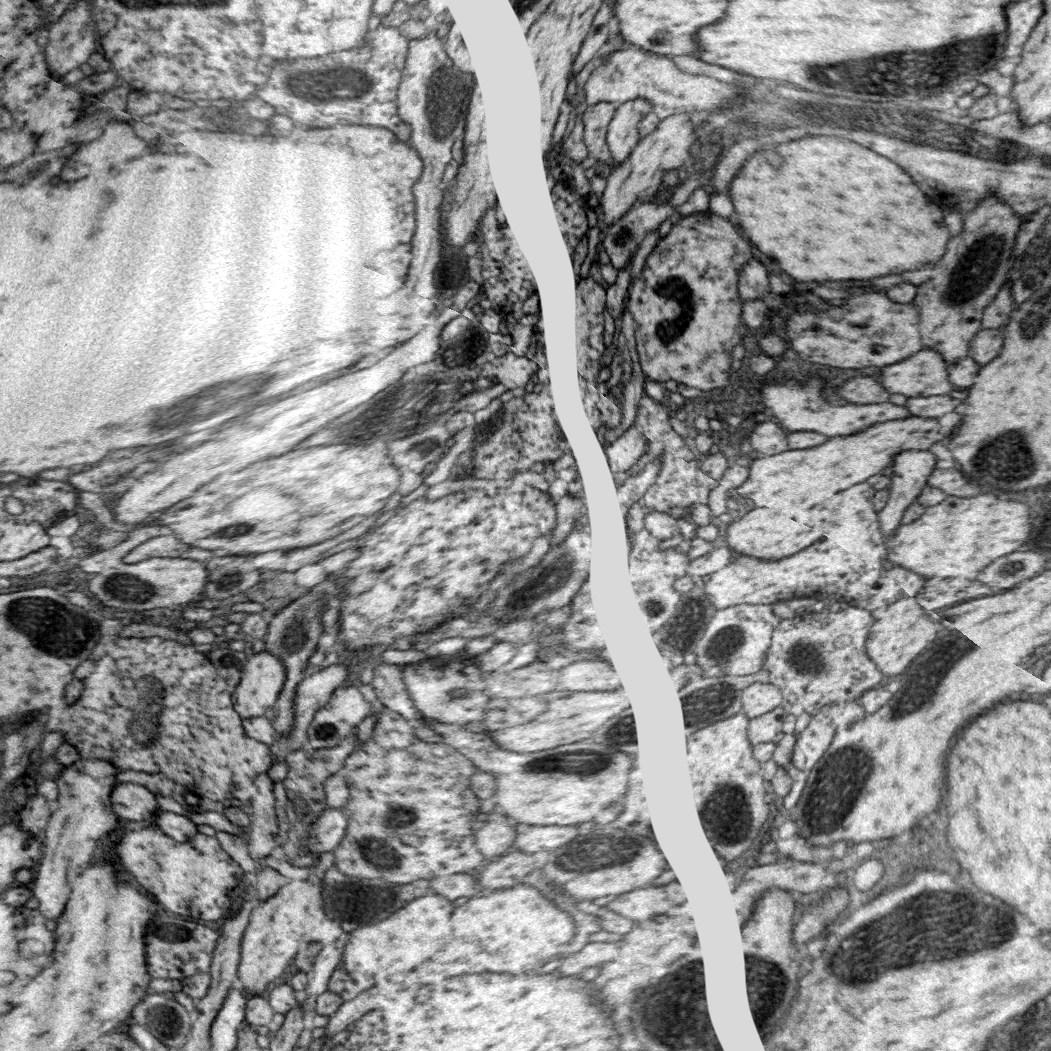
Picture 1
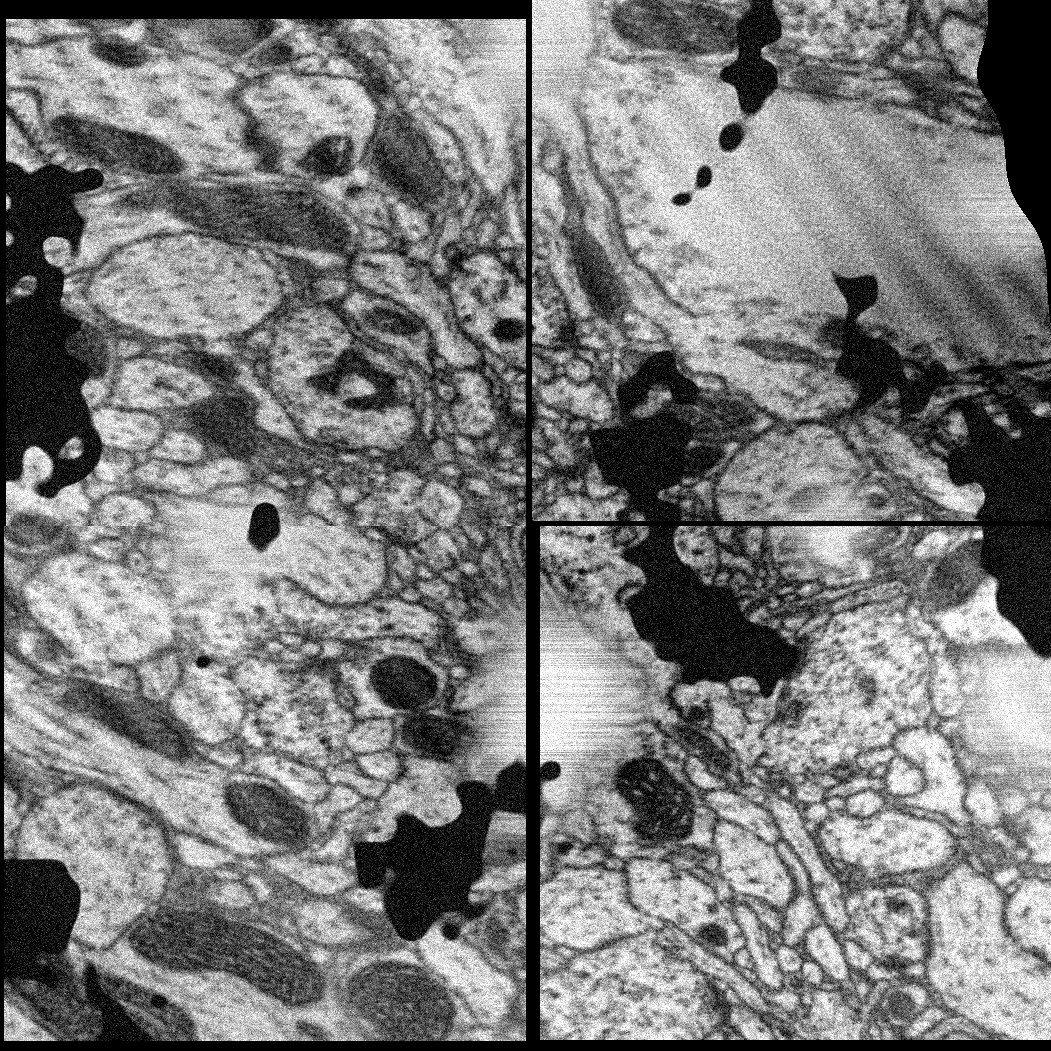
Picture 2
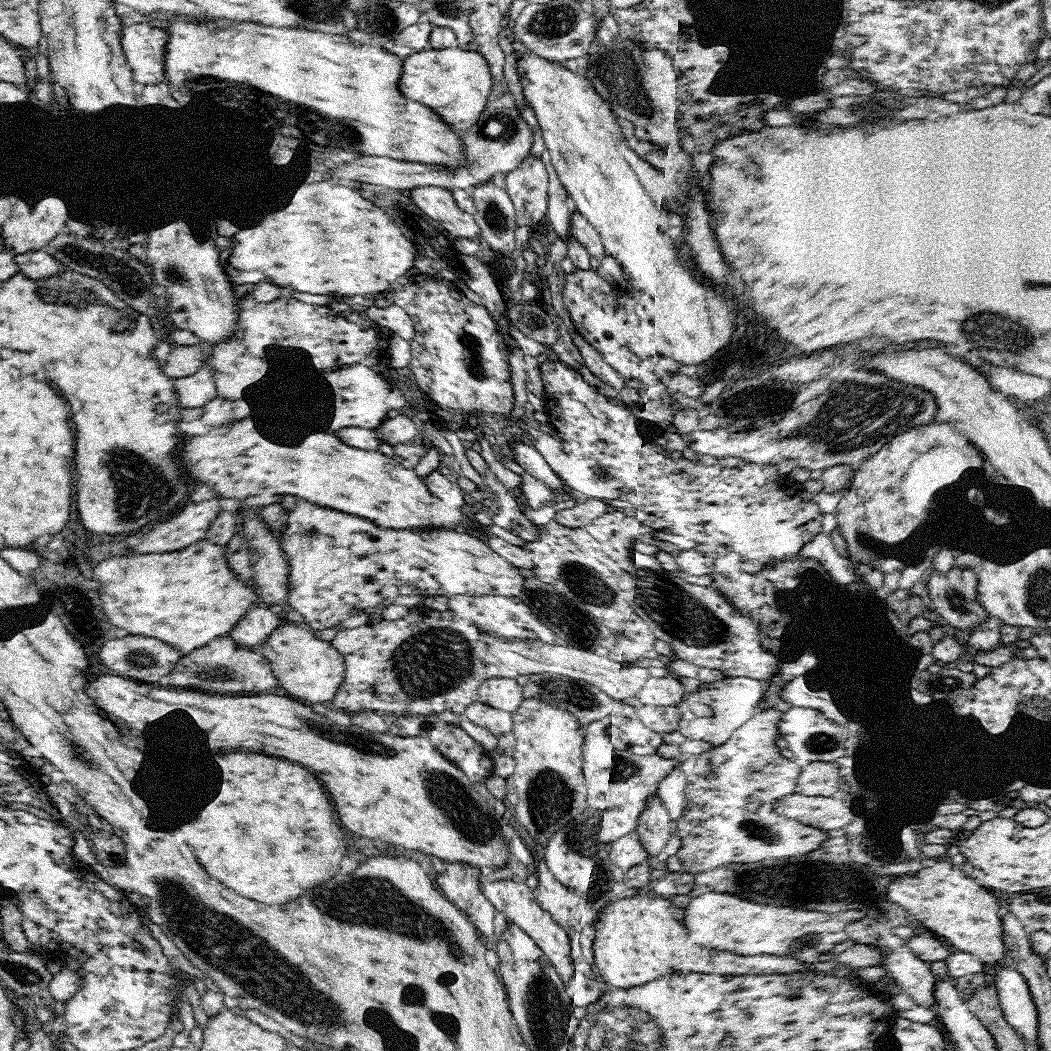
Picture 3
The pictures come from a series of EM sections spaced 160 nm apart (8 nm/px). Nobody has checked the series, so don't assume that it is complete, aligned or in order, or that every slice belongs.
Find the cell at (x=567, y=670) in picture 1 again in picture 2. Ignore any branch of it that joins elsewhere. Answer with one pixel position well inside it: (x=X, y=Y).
(x=479, y=687)

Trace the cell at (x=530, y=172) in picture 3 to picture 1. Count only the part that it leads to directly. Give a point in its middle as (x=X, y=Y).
(x=596, y=122)

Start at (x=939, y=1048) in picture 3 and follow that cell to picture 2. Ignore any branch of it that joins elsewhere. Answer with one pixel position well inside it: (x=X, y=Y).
(x=748, y=1025)

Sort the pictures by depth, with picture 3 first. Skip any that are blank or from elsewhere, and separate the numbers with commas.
3, 1, 2

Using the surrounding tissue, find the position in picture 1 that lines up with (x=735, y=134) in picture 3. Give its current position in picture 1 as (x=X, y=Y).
(x=362, y=142)

